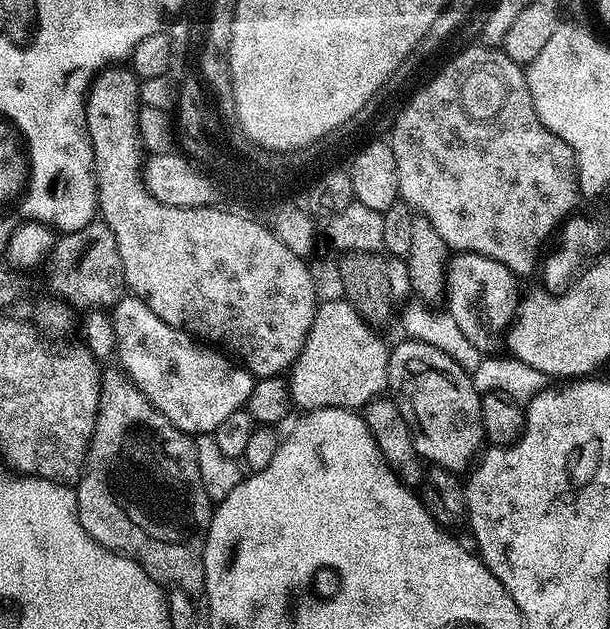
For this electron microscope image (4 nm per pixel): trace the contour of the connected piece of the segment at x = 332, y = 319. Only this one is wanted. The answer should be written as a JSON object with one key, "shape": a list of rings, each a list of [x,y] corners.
{"shape":[[[320,301],[316,305],[305,344],[289,371],[291,401],[303,412],[321,408],[358,411],[388,389],[388,343],[383,343],[375,335],[378,333],[352,308],[350,302],[338,301]]]}

